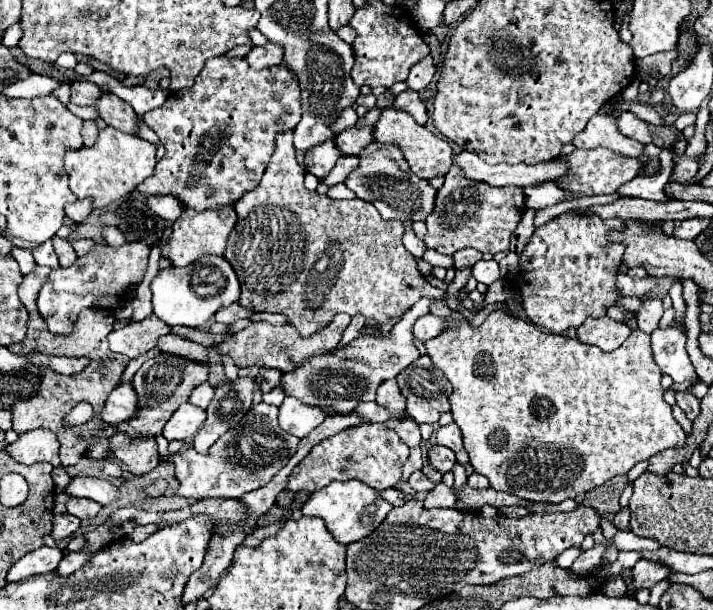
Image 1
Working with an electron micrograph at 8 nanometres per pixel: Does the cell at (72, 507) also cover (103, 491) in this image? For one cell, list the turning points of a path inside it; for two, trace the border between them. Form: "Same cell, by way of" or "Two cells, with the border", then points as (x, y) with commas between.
Two cells, with the border (70, 497), (91, 499), (92, 501), (96, 501), (96, 503), (99, 503), (101, 506)

